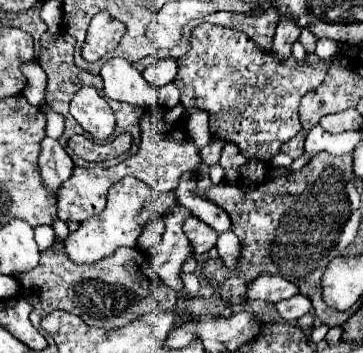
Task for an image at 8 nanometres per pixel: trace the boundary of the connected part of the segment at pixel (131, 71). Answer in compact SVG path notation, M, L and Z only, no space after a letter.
M122 57L108 59L108 63L102 65L100 77L104 81L104 93L110 99L142 107L158 105L158 91L144 81L144 75L130 61L124 61Z

